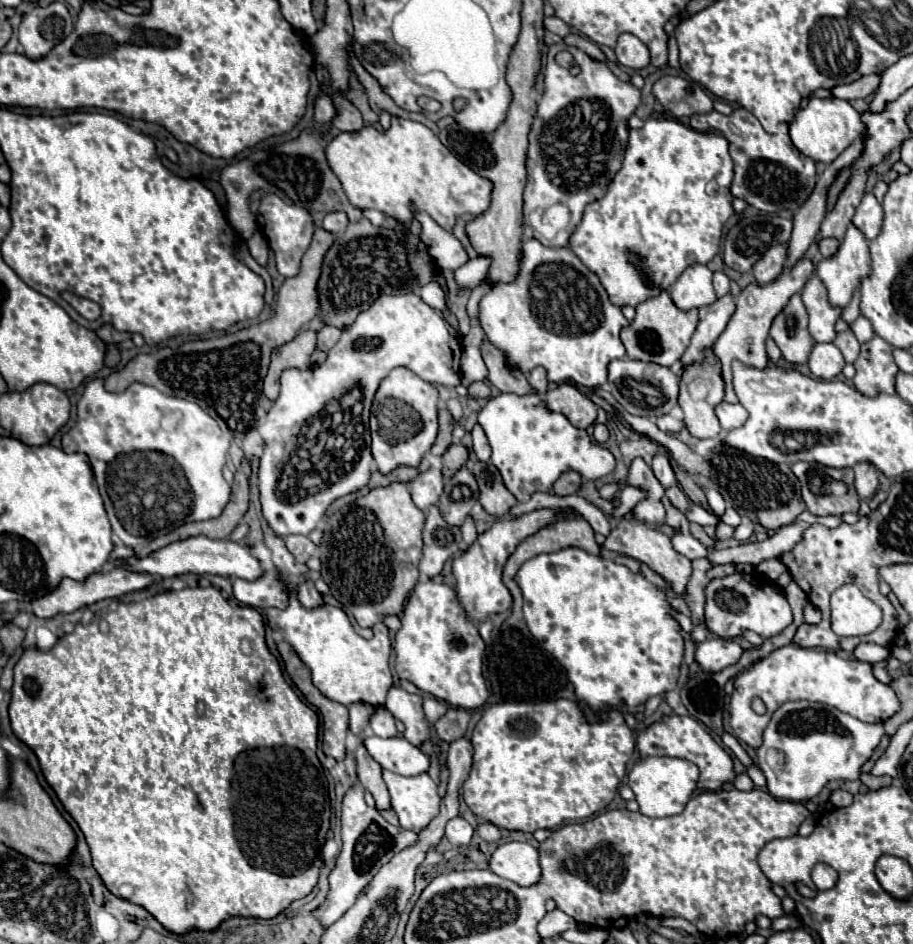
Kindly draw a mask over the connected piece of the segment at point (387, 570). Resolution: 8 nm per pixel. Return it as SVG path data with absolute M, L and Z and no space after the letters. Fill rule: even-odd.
M393 481L387 487L375 487L367 495L357 497L353 503L335 511L323 529L323 541L319 545L321 579L329 585L331 595L355 617L361 627L373 627L387 615L399 615L403 605L417 583L419 559L421 559L421 531L425 525L425 513L411 501L409 485Z

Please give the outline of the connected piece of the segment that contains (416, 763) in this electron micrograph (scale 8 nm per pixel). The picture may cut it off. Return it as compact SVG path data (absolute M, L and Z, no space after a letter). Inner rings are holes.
M369 735L363 739L369 755L381 763L383 769L389 769L393 773L405 775L405 777L415 777L419 773L427 773L431 759L425 755L419 747L411 745L405 737L375 737Z

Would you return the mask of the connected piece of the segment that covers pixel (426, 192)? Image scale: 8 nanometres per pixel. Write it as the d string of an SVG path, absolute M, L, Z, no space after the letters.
M391 117L391 127L387 131L377 131L375 127L363 127L355 133L343 131L331 139L331 143L325 147L325 155L351 205L359 209L377 209L413 233L421 233L415 211L429 213L445 231L453 231L457 219L479 217L487 211L487 205L491 205L491 181L487 181L487 177L479 177L479 173L463 165L463 161L459 161L423 123Z

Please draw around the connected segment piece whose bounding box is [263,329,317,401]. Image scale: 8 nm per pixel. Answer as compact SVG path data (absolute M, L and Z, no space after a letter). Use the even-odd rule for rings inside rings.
M303 329L297 333L297 337L293 341L275 349L275 353L271 355L269 373L267 373L265 385L263 385L263 391L271 401L275 401L275 397L279 395L279 377L281 377L283 369L287 369L287 367L307 369L307 367L311 367L309 355L315 351L315 339L317 339L315 331Z

